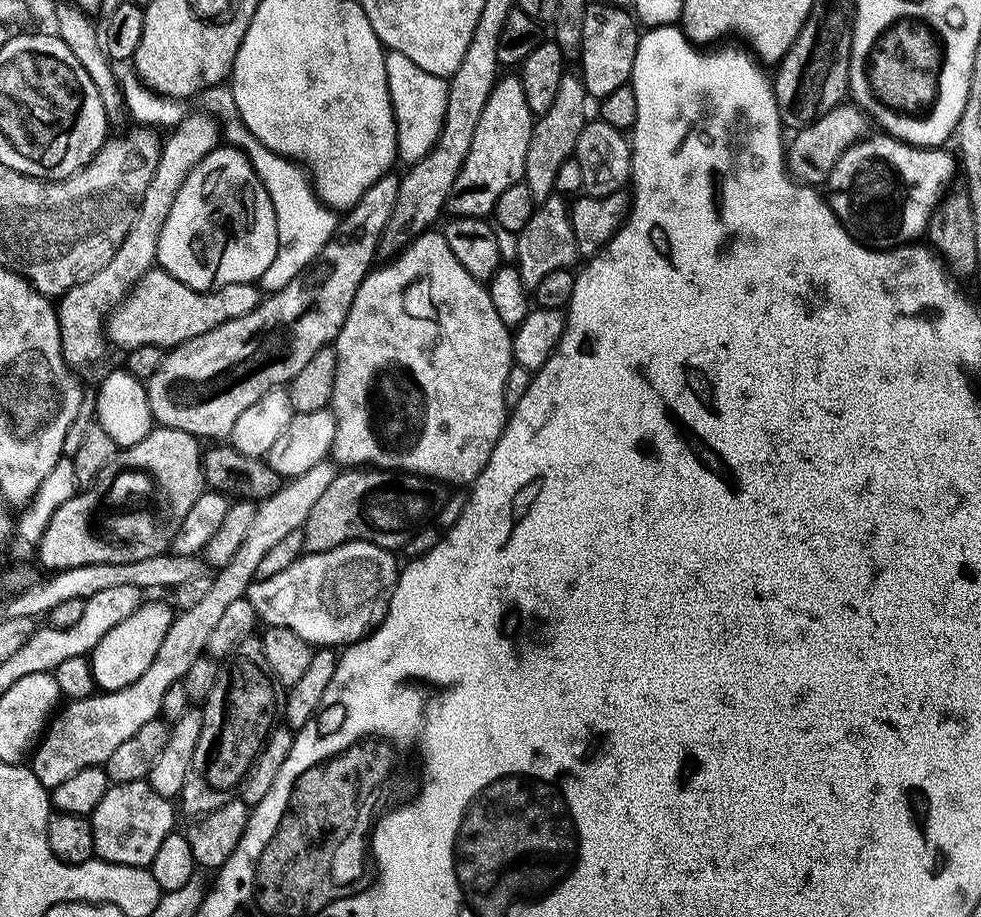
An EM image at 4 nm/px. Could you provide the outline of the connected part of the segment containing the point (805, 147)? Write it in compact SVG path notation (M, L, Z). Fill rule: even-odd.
M845 102L839 108L830 110L825 116L815 120L808 128L801 128L791 137L790 147L786 152L788 171L793 180L809 186L825 183L835 164L852 146L869 135L870 121L866 113L851 102Z

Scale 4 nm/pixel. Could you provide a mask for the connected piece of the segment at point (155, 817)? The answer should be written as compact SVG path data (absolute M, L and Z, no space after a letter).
M147 780L109 787L106 798L102 798L98 810L94 810L90 817L94 830L96 856L105 864L151 869L154 858L158 858L158 850L162 850L162 842L166 842L166 838L177 831L176 812L178 816L178 808L176 810L176 806L173 801L162 798L162 794L152 789L152 785Z

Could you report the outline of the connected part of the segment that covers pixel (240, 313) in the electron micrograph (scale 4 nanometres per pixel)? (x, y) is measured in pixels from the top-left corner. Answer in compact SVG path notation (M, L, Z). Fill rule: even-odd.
M153 270L133 289L130 302L112 312L106 324L107 339L123 350L142 346L171 350L210 334L210 330L218 330L218 326L226 326L226 322L246 318L246 314L258 310L261 302L262 292L256 284L226 286L214 293L195 292L190 286L182 286L169 272Z

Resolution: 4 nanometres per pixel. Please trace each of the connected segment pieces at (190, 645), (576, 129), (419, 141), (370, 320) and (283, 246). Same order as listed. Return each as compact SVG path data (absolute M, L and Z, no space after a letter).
M335 463L319 464L314 466L314 470L306 470L306 474L295 477L285 485L283 490L269 500L263 501L257 509L254 526L250 528L250 534L246 536L246 542L242 544L242 550L238 552L234 562L230 562L230 566L226 566L217 575L220 577L217 578L216 585L205 591L204 597L200 599L200 604L194 606L188 612L180 612L175 617L170 634L166 634L166 642L162 642L162 650L158 654L158 658L154 658L154 666L150 666L150 670L146 670L146 674L142 674L142 678L138 678L138 682L134 682L126 690L107 694L93 694L86 700L71 701L67 705L69 708L66 709L67 707L65 707L51 721L48 731L44 733L30 760L31 770L38 778L38 782L42 782L44 788L51 790L62 786L62 782L70 782L70 778L74 778L74 774L82 774L82 770L87 768L107 766L110 757L124 743L130 742L130 738L134 738L134 734L138 734L138 730L142 730L142 726L146 726L146 722L154 722L160 716L162 698L166 698L170 686L181 683L184 676L190 674L190 666L194 666L194 662L198 662L207 653L210 634L214 634L214 629L218 627L218 621L226 615L226 610L230 610L230 606L234 606L234 602L247 597L248 588L257 579L259 566L265 561L266 554L269 554L274 546L278 546L280 542L285 541L290 534L303 529L304 523L310 518L310 512L314 510L314 506L318 506L322 494L326 494L326 490L330 490L337 474L338 468Z
M566 74L562 78L562 86L558 86L558 98L554 98L554 106L550 106L546 115L535 121L529 160L526 162L525 181L529 185L537 189L544 188L547 184L548 187L556 185L562 166L575 157L582 130L590 123L588 104L590 105L590 97L583 79L579 75Z
M388 52L388 85L392 109L396 115L396 150L399 159L411 166L422 162L438 142L444 129L444 115L448 109L449 81L443 76L426 74L410 58L397 52Z
M439 231L425 232L399 256L389 259L385 268L377 267L369 272L354 298L354 306L344 323L344 329L334 345L336 350L336 381L330 411L336 417L336 437L331 459L344 470L379 470L382 472L407 472L409 476L422 476L445 486L451 484L475 485L476 479L486 470L504 429L508 427L510 409L506 402L506 378L510 378L513 333L498 318L494 310L492 293L481 281L468 273L466 266L458 262L454 250Z
M233 122L228 130L226 128L226 140L229 145L235 146L251 160L257 180L264 183L264 188L274 202L278 218L280 253L278 258L274 258L274 266L266 270L262 288L268 294L280 292L286 286L290 286L290 282L304 275L309 261L319 256L335 236L338 227L337 213L320 199L309 173L301 165L294 160L287 160L277 152L271 152L269 148L263 148L243 124Z

